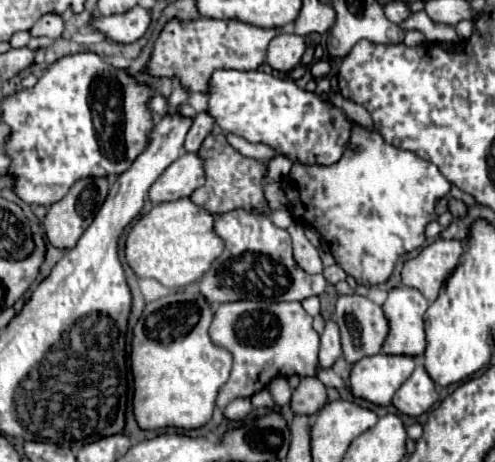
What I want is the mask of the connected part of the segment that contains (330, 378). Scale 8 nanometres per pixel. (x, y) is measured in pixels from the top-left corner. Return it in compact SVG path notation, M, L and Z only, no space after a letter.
M317 367L315 377L317 377L325 387L333 387L333 389L345 389L345 387L347 387L347 381L341 379L333 369L321 369L321 367Z

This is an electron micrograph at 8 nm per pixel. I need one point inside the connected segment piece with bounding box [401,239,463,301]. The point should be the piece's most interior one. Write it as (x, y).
(429, 270)

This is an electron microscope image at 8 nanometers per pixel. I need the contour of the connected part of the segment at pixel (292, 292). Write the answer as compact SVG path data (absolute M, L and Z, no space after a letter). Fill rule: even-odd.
M235 209L215 217L215 235L223 239L223 253L211 263L211 269L199 279L199 291L207 301L303 301L311 295L321 295L325 289L323 275L311 275L297 267L291 253L291 235L287 229L279 229L269 215L259 211Z

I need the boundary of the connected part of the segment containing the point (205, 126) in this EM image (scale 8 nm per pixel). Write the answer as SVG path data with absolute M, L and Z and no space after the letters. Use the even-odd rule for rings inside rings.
M201 111L195 115L193 119L193 125L187 133L187 139L185 139L185 149L187 151L197 151L199 145L203 143L203 139L213 131L215 127L215 119L207 113L207 111Z

